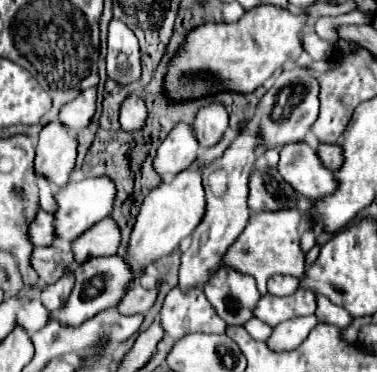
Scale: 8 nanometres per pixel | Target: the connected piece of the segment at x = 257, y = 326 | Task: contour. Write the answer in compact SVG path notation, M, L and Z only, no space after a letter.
M259 318L249 320L249 324L245 324L245 330L247 330L253 338L257 338L257 340L267 340L267 336L271 336L271 332L273 332L273 328L271 328L269 324L261 322Z

